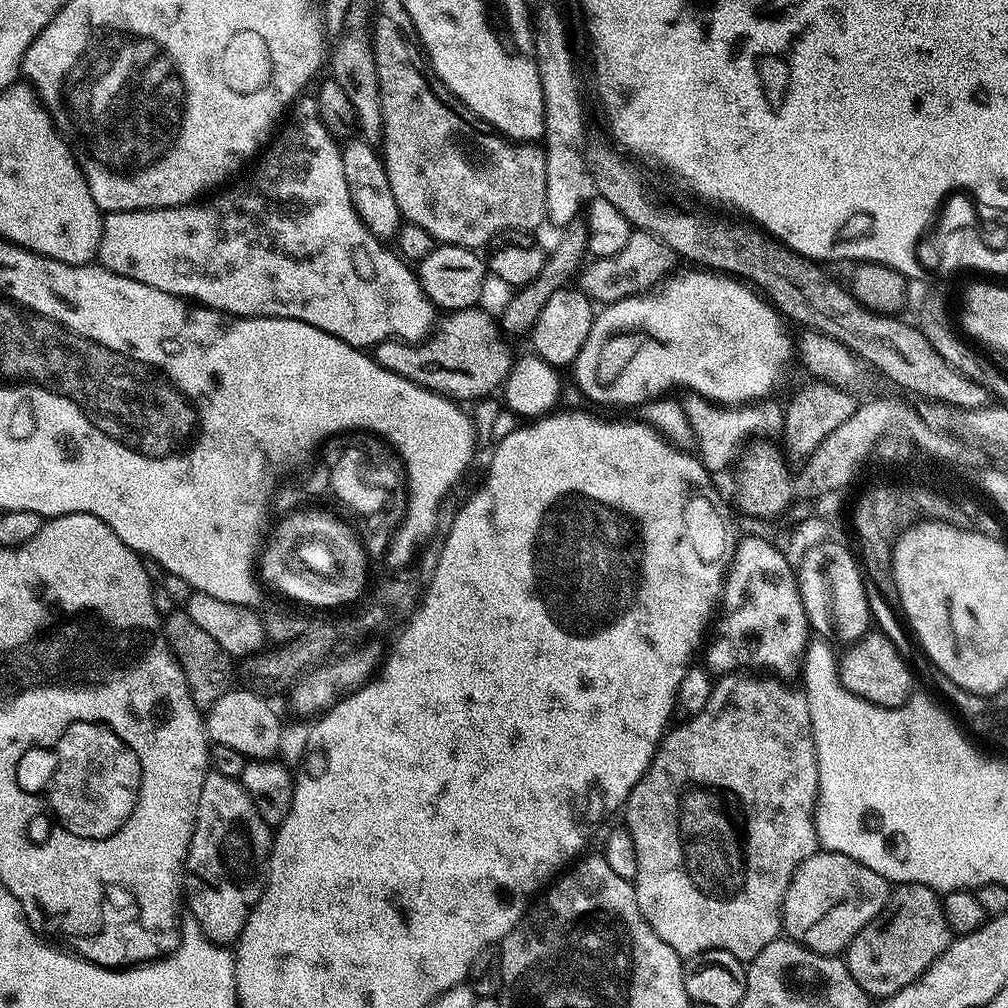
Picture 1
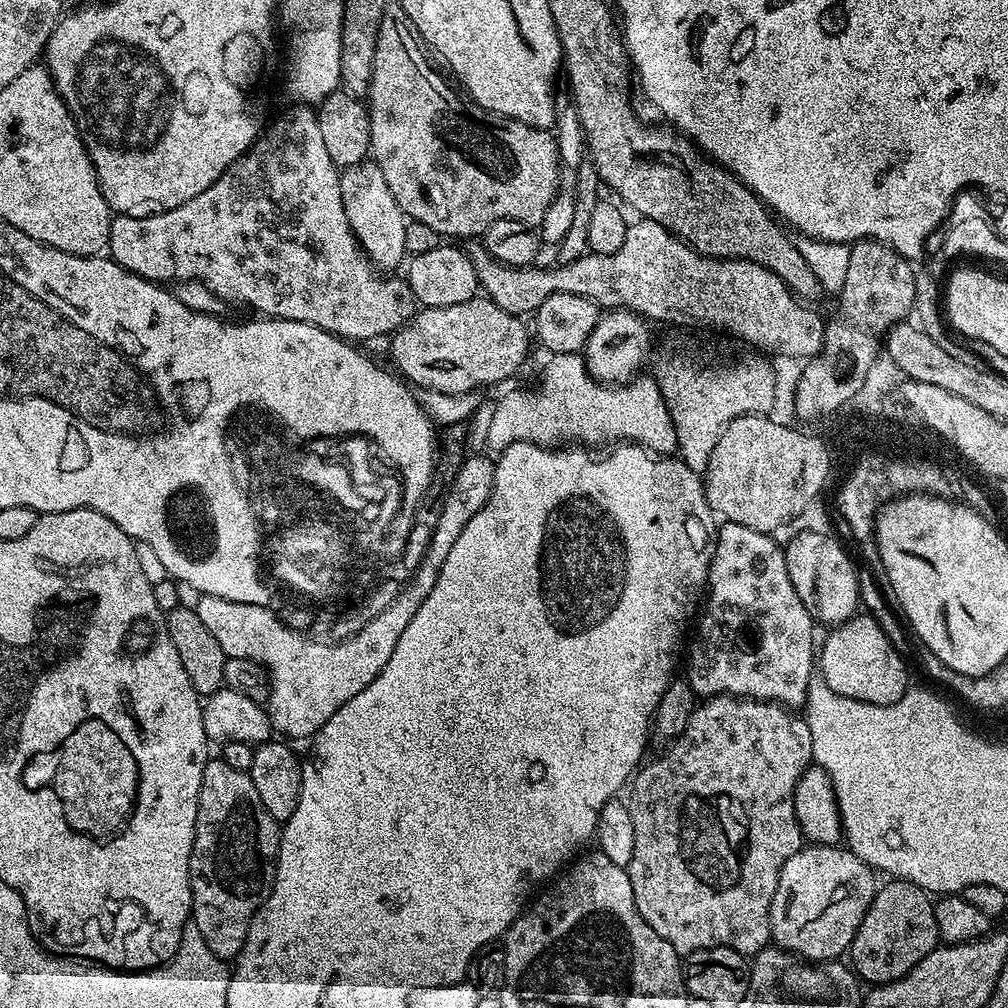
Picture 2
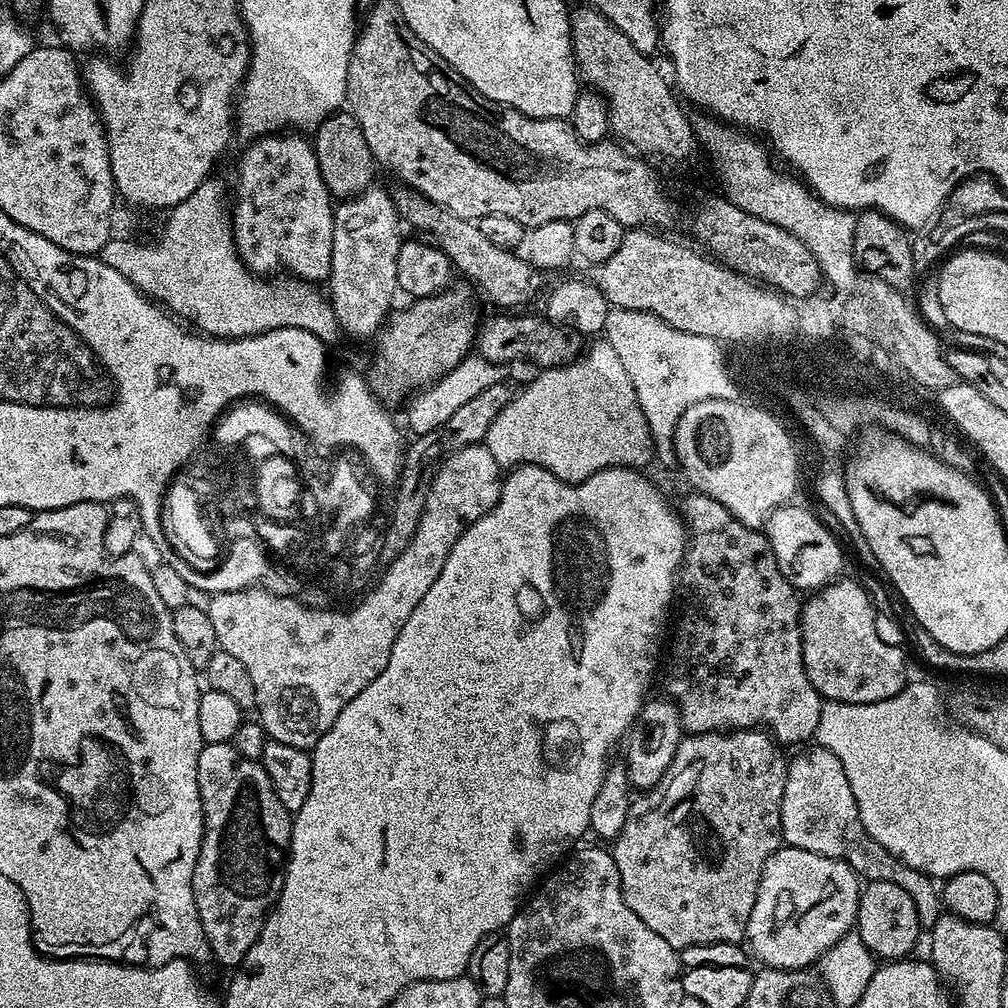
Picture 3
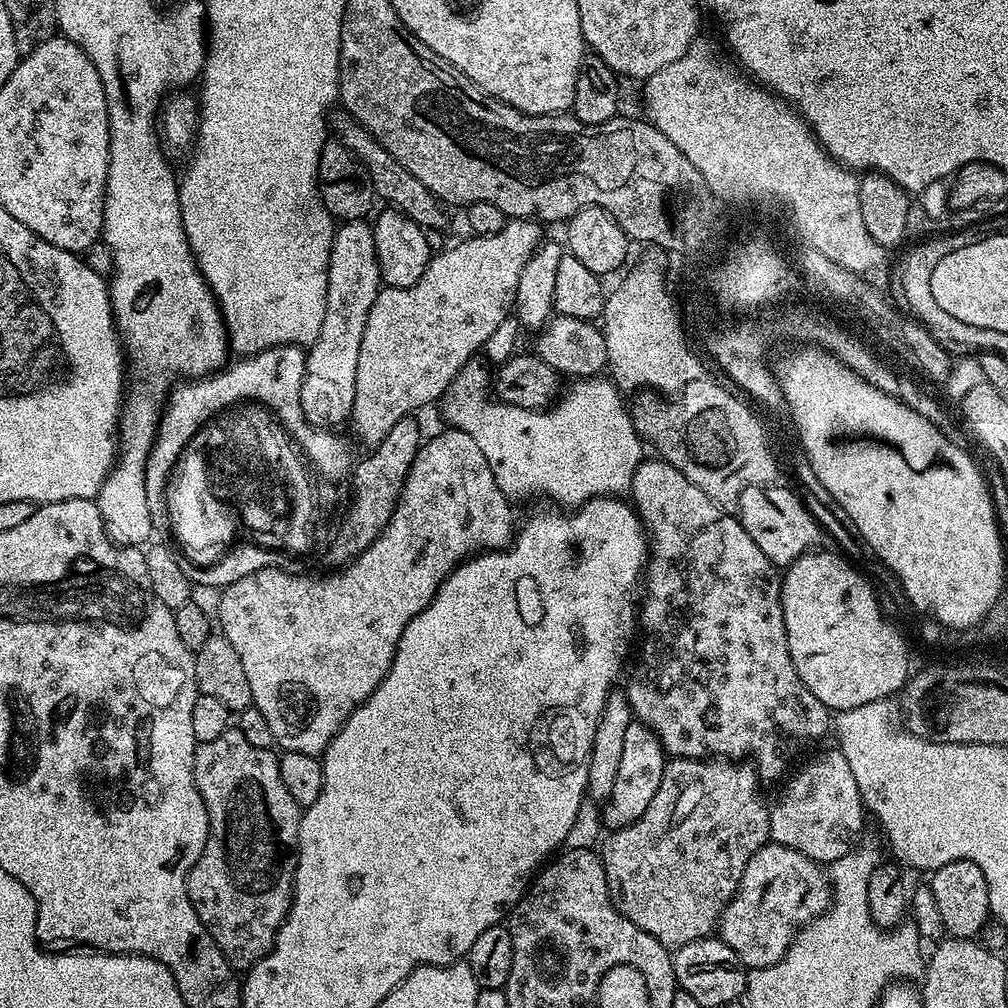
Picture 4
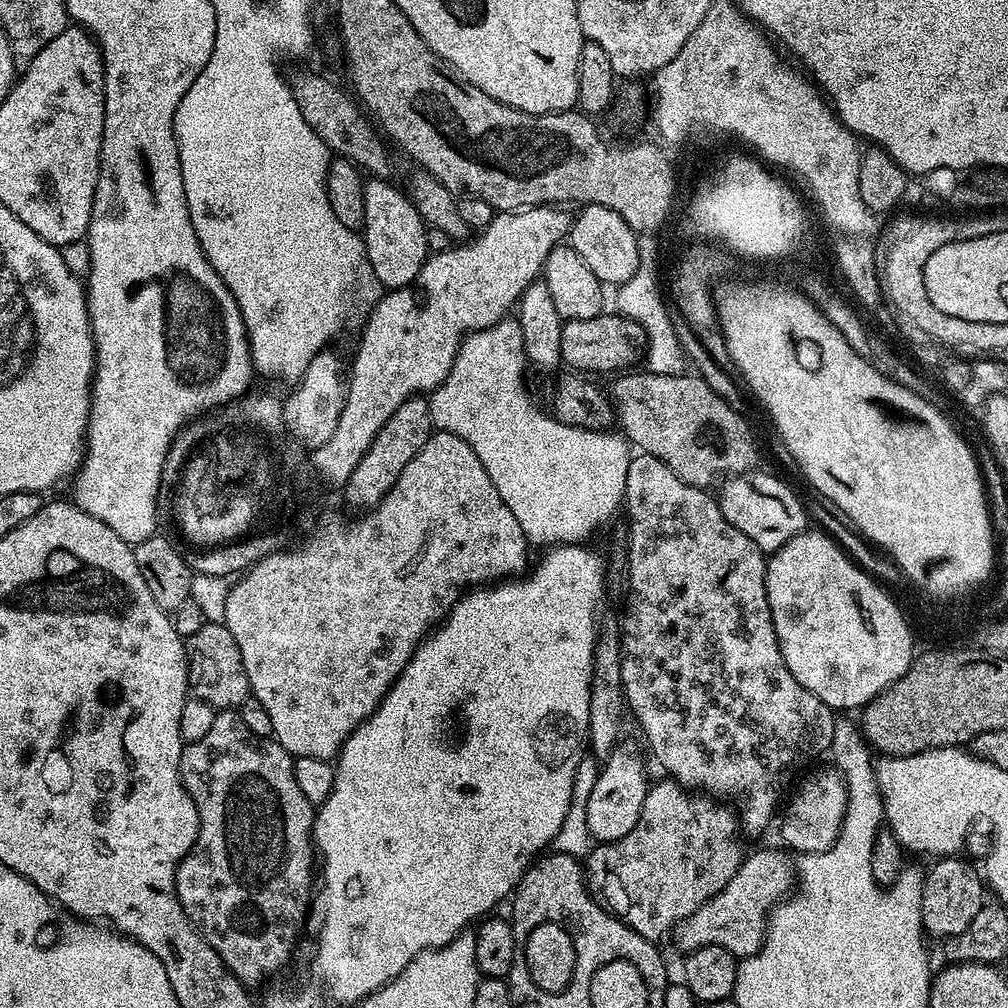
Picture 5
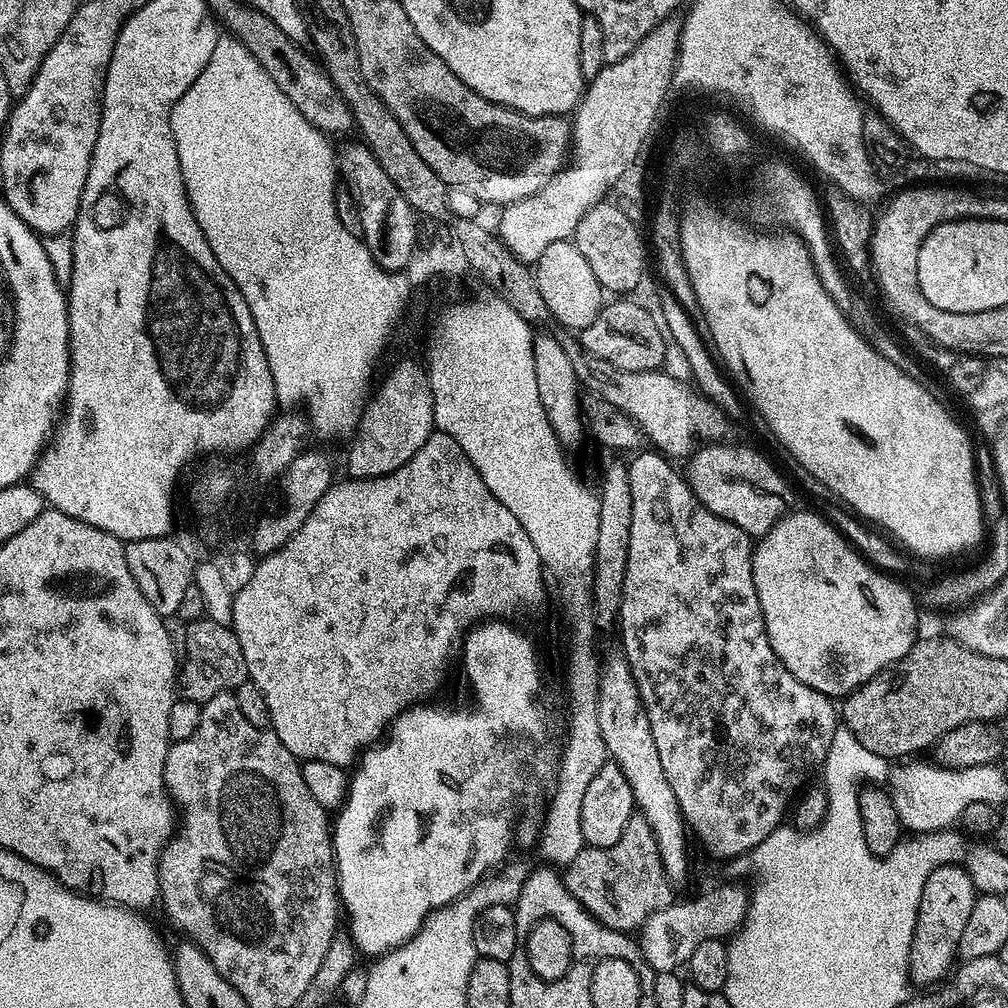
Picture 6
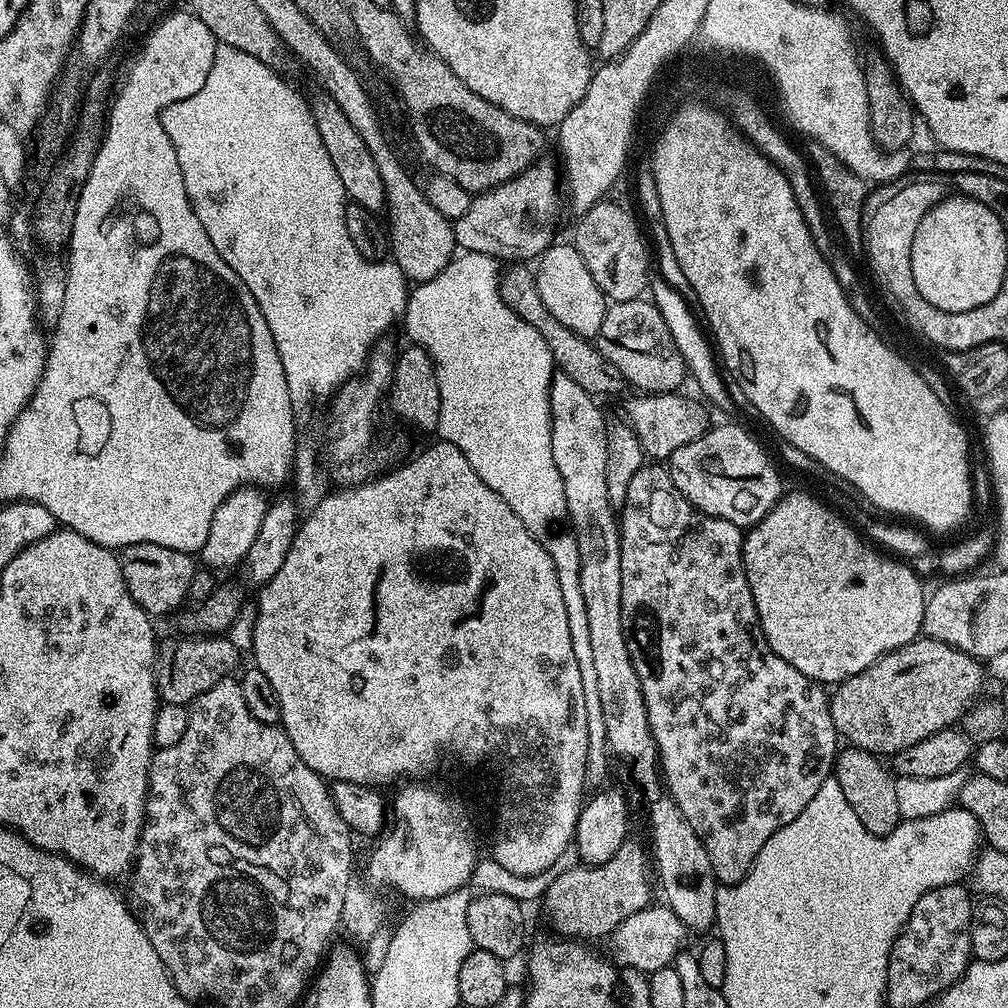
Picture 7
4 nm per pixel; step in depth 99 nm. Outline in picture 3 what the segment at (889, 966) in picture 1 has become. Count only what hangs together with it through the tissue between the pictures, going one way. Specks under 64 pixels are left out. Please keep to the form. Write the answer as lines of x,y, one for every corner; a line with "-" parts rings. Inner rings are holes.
870,881
861,887
854,932
873,956
884,962
911,957
922,935
914,900
901,886
882,881

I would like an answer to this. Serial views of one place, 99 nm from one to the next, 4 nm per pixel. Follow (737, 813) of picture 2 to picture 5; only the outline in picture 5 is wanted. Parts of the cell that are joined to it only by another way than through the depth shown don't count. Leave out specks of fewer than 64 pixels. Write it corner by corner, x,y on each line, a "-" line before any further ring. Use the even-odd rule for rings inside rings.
663,778
649,787
644,805
640,811
640,823
637,824
634,830
630,830
630,834
626,834
620,840
615,840
609,844
603,842
597,843
595,847
588,852
586,856
586,884
589,889
602,901
605,908
608,909
612,915
619,918
623,924
630,926
638,934
642,934
650,941
660,942
664,935
671,933
682,921
690,918
690,914
694,914
702,907
707,900
712,900
720,891
726,886
726,882
730,882
730,878
734,878
734,874
740,868
740,862
744,859
745,849
740,849
740,840
736,837
738,833
738,816
731,807
728,808
727,803
717,802
711,795
697,794
695,791
686,791
685,785
677,784
671,778

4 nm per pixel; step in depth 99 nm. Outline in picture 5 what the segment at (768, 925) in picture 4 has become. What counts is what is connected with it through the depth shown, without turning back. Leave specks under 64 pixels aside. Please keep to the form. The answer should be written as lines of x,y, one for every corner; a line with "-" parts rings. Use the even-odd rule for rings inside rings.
764,848
761,852
749,851
724,889
675,929
674,937
680,943
681,953
687,954
695,948
713,944
722,946
722,950
737,958
753,956
764,944
764,932
768,929
768,917
772,909
793,888
794,868
782,853
772,848

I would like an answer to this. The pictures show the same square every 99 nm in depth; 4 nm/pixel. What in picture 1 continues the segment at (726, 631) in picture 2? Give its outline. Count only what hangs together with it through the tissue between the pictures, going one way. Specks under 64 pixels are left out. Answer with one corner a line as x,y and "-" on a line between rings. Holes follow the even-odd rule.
748,536
736,544
732,567
724,583
722,607
714,624
714,632
716,628
720,636
707,645
709,669
736,670
739,664
750,664
758,670
788,674
784,672
801,667
810,639
810,625
793,561
781,549
780,552
770,541
756,536

